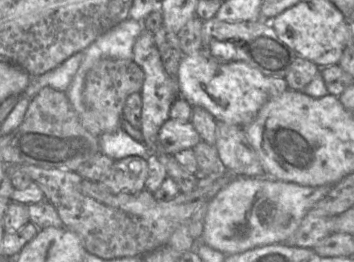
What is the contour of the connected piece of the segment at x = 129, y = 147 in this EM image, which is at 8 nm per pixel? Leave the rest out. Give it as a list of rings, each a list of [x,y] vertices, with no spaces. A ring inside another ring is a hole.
[[[122,127],[114,132],[103,133],[99,136],[101,153],[119,160],[128,156],[137,155],[148,157],[149,151],[144,143],[135,140]]]

